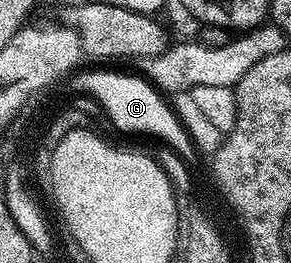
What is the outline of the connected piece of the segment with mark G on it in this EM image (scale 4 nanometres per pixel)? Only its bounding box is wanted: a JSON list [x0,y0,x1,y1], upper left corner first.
[70,69,199,164]

